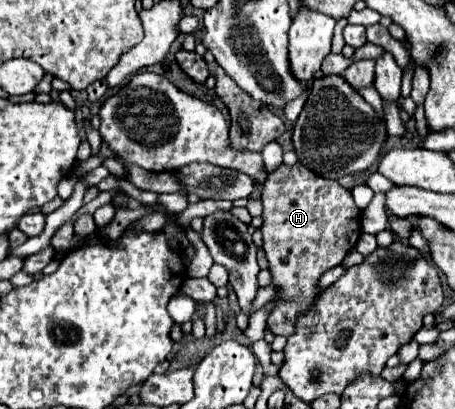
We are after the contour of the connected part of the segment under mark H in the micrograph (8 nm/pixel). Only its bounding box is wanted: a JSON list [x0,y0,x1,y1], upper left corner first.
[261,164,361,336]

